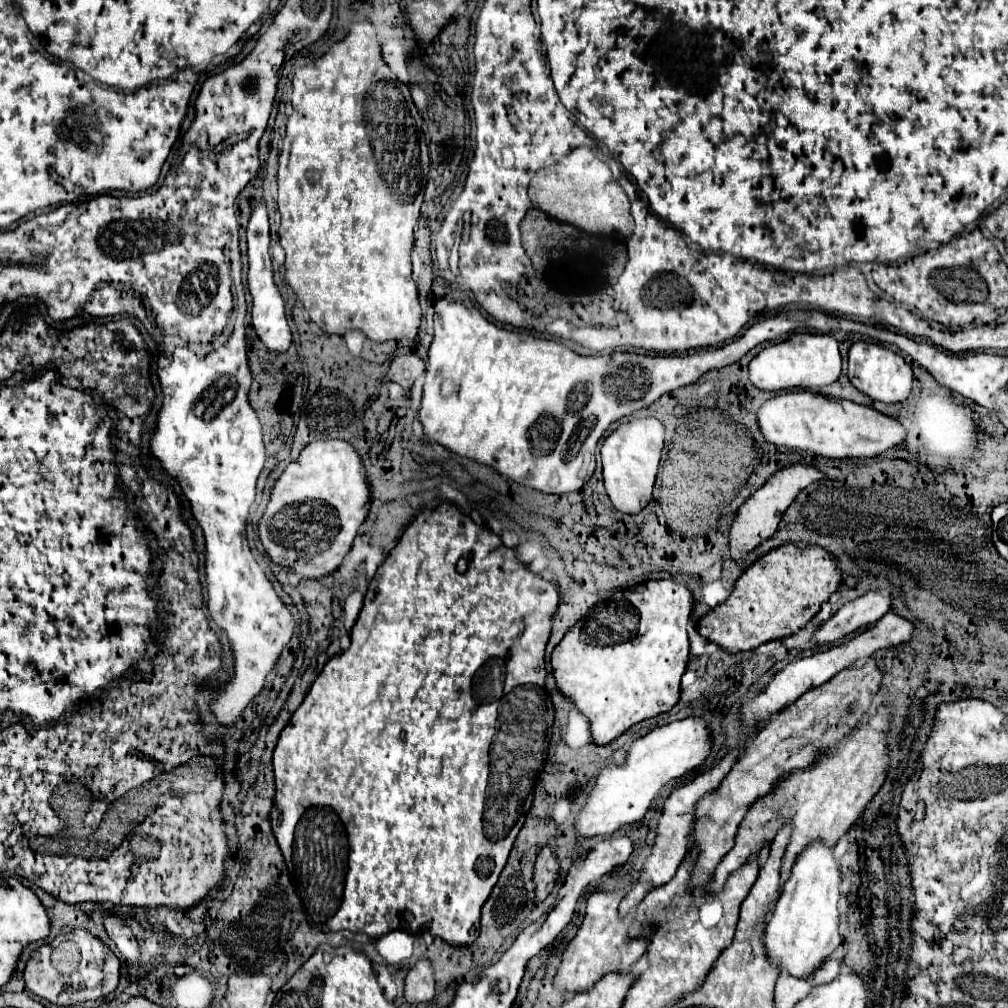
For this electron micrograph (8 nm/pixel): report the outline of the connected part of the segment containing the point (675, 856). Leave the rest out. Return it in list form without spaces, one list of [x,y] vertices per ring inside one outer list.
[[[732,749],[726,759],[720,761],[720,765],[716,765],[712,771],[708,771],[704,777],[694,777],[690,783],[686,783],[684,787],[672,791],[672,795],[666,799],[664,807],[662,807],[662,817],[658,821],[658,827],[656,827],[656,841],[654,841],[654,849],[650,853],[650,857],[644,861],[644,867],[640,871],[640,877],[638,881],[632,885],[632,889],[624,895],[620,907],[618,907],[618,915],[626,917],[644,897],[648,891],[652,891],[654,887],[660,887],[664,883],[668,883],[676,869],[680,867],[680,863],[684,861],[686,853],[688,853],[688,843],[690,843],[690,831],[692,831],[692,825],[694,825],[694,807],[696,803],[706,795],[706,791],[714,791],[714,787],[718,787],[718,783],[726,777],[726,773],[730,771],[730,767],[736,763],[740,751],[738,749]]]

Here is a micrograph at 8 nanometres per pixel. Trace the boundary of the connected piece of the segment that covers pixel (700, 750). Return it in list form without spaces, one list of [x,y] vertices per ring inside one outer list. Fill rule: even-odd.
[[[686,717],[682,721],[672,721],[664,727],[652,729],[648,735],[636,739],[622,765],[604,767],[596,779],[596,785],[588,793],[586,805],[574,821],[578,837],[612,835],[620,827],[640,821],[656,793],[672,779],[700,767],[712,747],[712,733],[704,719]]]

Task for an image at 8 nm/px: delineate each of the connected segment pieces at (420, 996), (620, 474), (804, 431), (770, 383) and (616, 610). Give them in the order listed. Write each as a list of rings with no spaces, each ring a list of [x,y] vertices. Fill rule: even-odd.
[[[422,957],[422,959],[416,961],[416,965],[406,975],[404,999],[406,999],[408,1005],[432,1001],[434,987],[436,987],[436,983],[434,983],[432,963],[426,957]]]
[[[654,417],[622,423],[602,443],[600,455],[602,455],[602,467],[604,467],[604,487],[612,505],[618,511],[634,515],[634,513],[640,513],[650,503],[662,449],[664,449],[664,427]]]
[[[792,391],[768,399],[758,411],[758,423],[768,443],[788,449],[812,451],[822,457],[870,459],[906,439],[906,429],[896,419],[846,399],[824,397],[812,391]]]
[[[798,333],[780,343],[764,347],[750,361],[750,381],[764,391],[782,391],[782,389],[820,389],[834,383],[840,377],[840,351],[832,335],[820,333]]]
[[[672,579],[648,581],[596,603],[556,645],[552,653],[552,675],[556,687],[582,715],[588,717],[592,743],[606,745],[638,721],[666,713],[676,705],[680,697],[680,677],[688,663],[686,625],[692,603],[694,597],[684,583]]]

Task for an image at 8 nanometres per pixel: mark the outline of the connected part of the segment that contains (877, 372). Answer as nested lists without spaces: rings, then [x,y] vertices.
[[[856,341],[848,353],[848,377],[850,383],[868,395],[870,399],[884,403],[898,403],[910,395],[912,389],[912,369],[902,359],[902,355],[890,351],[888,347],[872,341]]]

